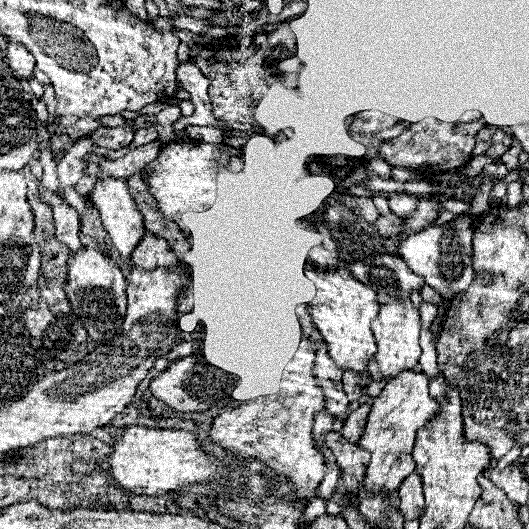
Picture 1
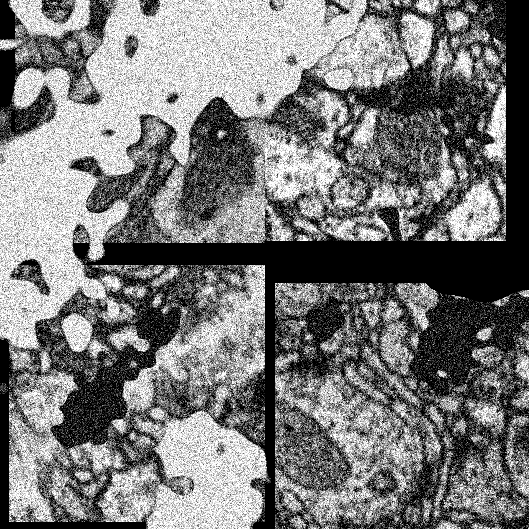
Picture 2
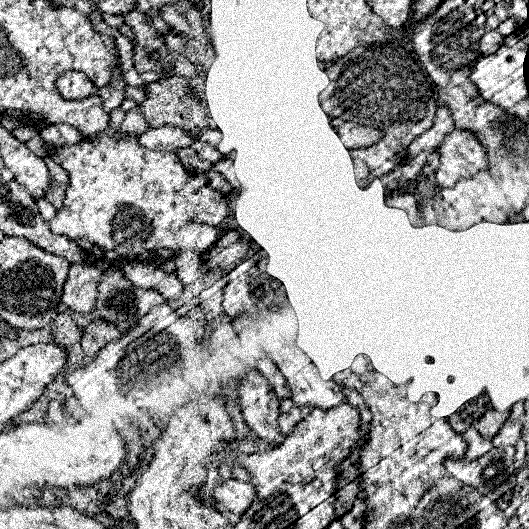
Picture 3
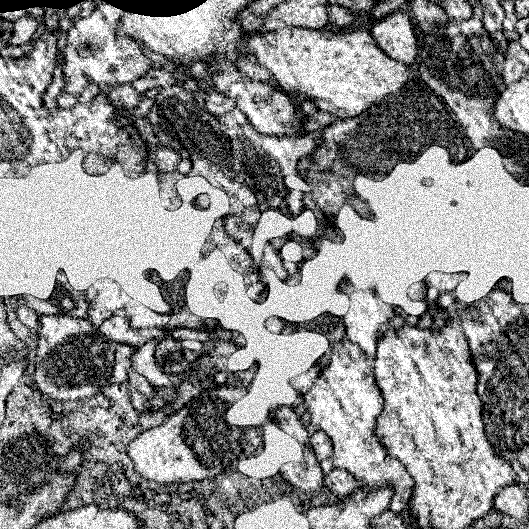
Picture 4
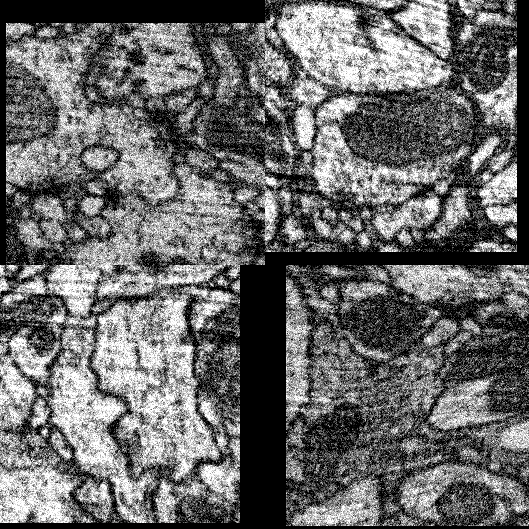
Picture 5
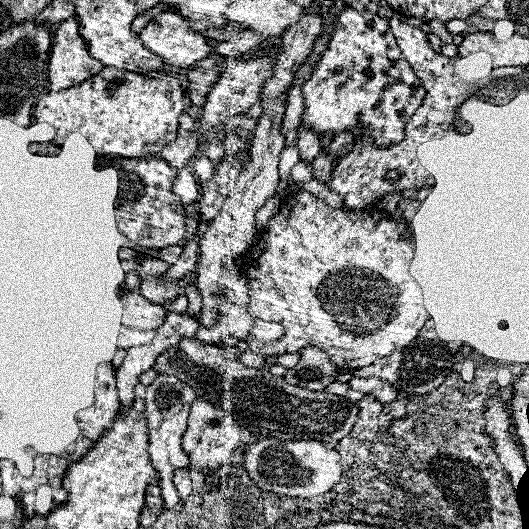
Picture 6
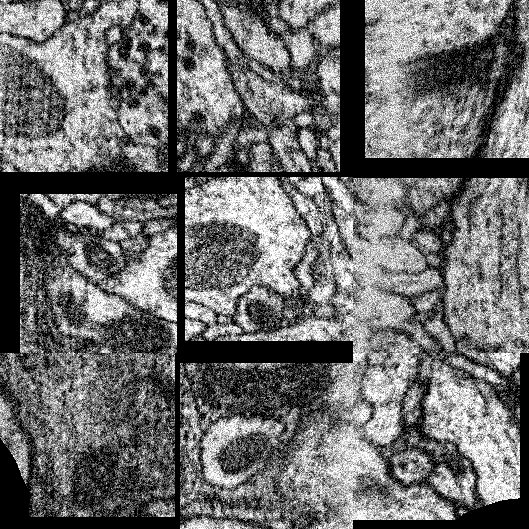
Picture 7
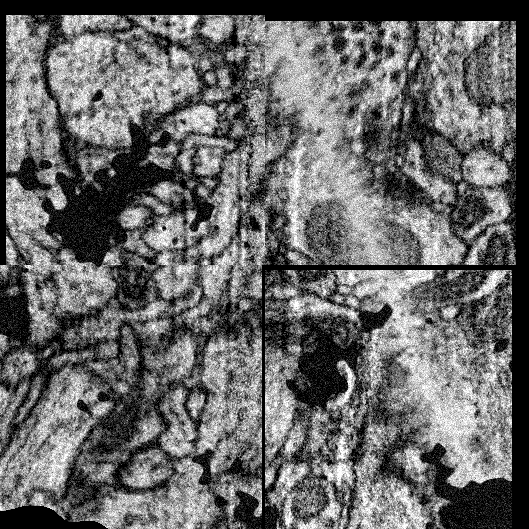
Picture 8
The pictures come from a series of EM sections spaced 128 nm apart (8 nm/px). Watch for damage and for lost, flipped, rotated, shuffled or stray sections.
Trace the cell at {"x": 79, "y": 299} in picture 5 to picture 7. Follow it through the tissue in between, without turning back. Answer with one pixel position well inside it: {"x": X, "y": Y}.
{"x": 394, "y": 255}

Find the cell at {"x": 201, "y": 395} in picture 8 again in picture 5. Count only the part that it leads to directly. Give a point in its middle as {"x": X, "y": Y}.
{"x": 40, "y": 411}

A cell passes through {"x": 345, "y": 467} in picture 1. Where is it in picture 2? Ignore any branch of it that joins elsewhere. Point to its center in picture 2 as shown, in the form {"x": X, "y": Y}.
{"x": 64, "y": 488}

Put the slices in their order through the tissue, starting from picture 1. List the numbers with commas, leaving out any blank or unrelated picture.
1, 2, 3, 4, 5, 6, 7, 8

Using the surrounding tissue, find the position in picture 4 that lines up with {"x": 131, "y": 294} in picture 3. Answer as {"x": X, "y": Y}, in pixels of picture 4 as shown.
{"x": 187, "y": 359}

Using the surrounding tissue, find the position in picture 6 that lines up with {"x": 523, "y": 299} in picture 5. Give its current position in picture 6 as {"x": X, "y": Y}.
{"x": 284, "y": 358}

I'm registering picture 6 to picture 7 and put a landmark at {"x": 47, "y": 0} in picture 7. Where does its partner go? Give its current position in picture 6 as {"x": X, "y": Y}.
{"x": 471, "y": 36}

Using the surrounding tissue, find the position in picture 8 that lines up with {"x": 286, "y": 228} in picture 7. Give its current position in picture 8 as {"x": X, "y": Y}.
{"x": 275, "y": 205}

